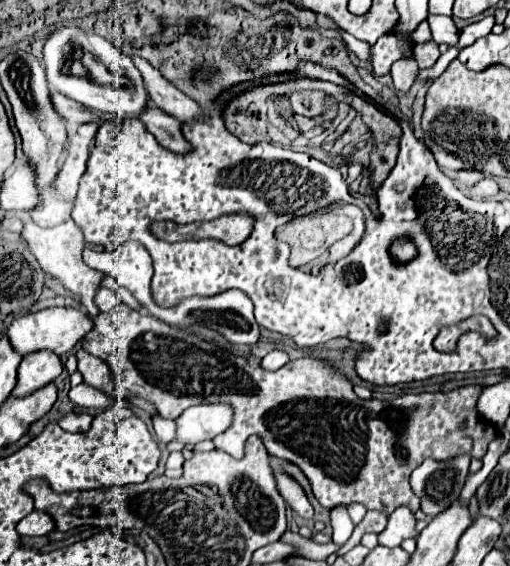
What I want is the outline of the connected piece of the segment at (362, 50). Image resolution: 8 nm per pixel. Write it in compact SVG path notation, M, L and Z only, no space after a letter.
M341 31L341 37L345 41L349 50L354 52L359 59L367 62L369 61L371 45L366 42L359 41L345 31Z

